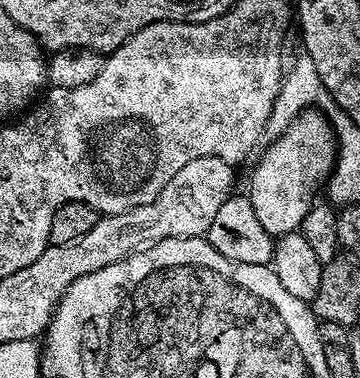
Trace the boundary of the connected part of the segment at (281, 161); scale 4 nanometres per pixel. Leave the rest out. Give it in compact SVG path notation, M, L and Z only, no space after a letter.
M310 108L299 112L282 135L274 138L270 144L263 154L258 154L259 162L251 173L249 196L253 212L257 214L257 223L265 227L270 237L278 239L296 232L310 211L316 200L315 192L318 189L320 192L335 168L337 142L331 122L322 112Z

